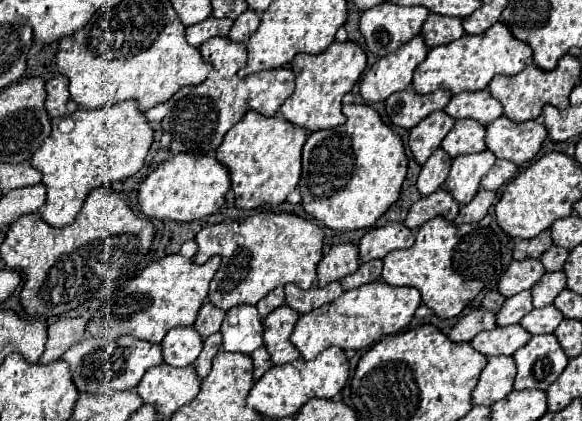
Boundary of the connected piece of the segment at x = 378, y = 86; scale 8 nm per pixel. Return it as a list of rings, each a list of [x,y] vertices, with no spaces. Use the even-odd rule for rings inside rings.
[[[421,35],[401,45],[397,51],[381,57],[361,79],[361,95],[365,101],[385,101],[391,93],[411,85],[413,71],[427,57],[427,47]]]

